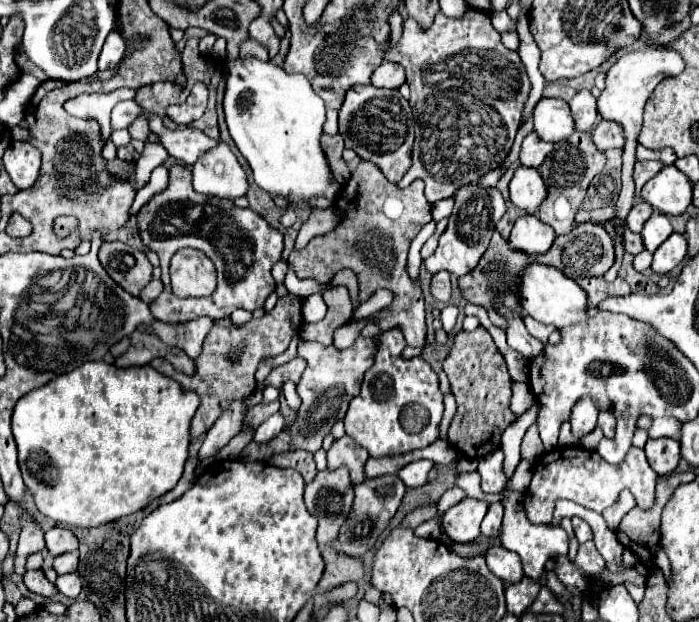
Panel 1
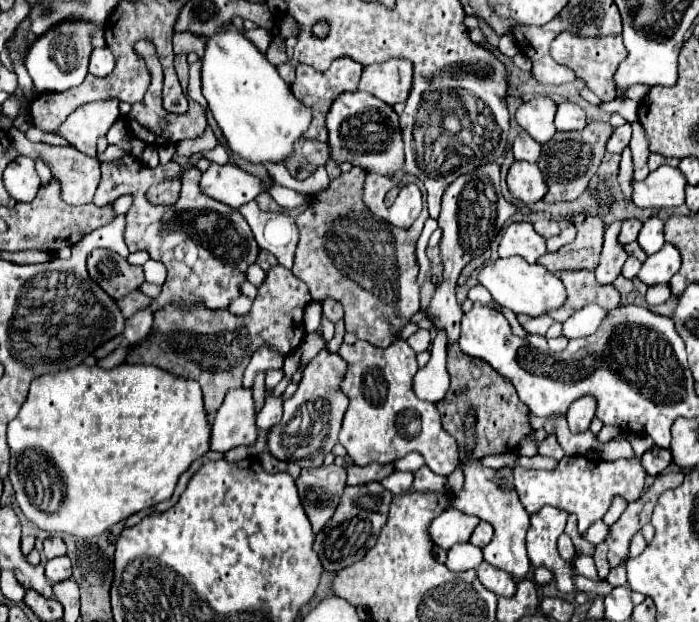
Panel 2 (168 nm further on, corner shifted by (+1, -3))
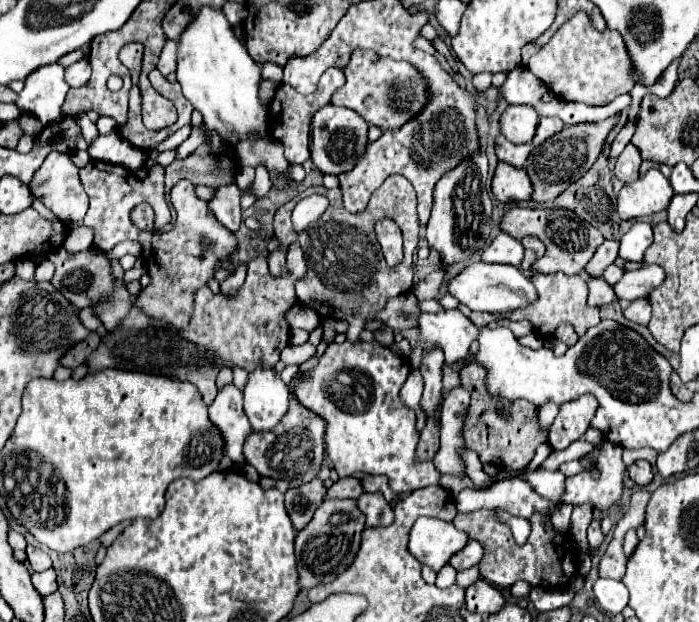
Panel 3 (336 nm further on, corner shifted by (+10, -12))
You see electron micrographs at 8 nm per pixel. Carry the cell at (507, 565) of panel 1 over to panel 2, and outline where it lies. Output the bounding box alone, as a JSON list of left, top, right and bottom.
[478,561,516,597]

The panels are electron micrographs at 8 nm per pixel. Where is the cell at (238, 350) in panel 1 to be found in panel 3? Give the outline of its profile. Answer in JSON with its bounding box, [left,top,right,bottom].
[85,242,307,404]

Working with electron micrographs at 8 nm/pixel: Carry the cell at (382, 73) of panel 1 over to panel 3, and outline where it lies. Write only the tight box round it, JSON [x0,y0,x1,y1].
[331,48,429,132]

